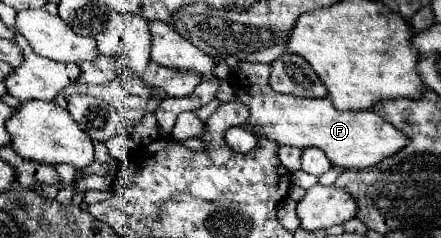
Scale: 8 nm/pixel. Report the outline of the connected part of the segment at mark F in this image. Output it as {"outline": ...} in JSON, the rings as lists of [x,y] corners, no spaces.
{"outline":[[[240,63],[240,71],[238,71],[236,79],[242,79],[242,85],[238,87],[236,95],[250,109],[250,119],[244,125],[244,129],[248,129],[256,135],[264,135],[264,137],[276,141],[278,145],[294,145],[294,147],[302,147],[302,149],[320,147],[326,153],[326,157],[330,159],[330,163],[336,165],[336,167],[342,167],[342,169],[374,167],[382,159],[392,157],[394,153],[398,153],[408,143],[408,137],[402,131],[398,131],[392,123],[388,123],[386,119],[382,119],[374,111],[336,111],[328,97],[326,99],[300,99],[300,97],[294,97],[294,95],[276,93],[268,83],[270,65]]]}

